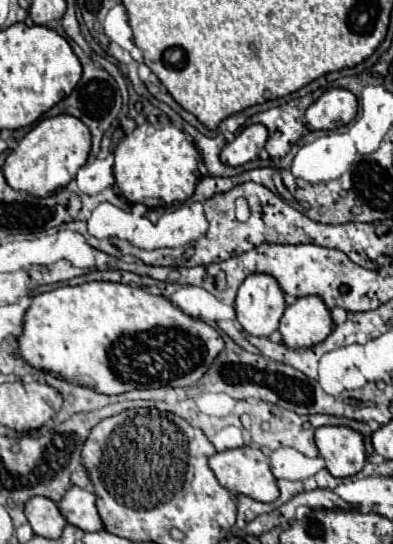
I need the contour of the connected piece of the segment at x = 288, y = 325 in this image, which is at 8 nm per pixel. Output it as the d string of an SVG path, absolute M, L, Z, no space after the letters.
M299 297L289 305L279 321L283 345L289 349L313 347L321 343L333 329L333 319L327 305L315 297Z

